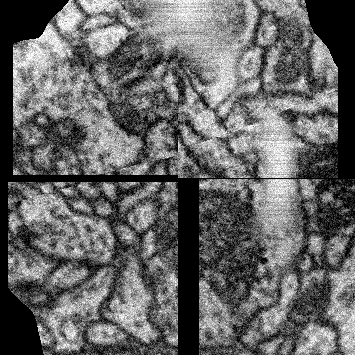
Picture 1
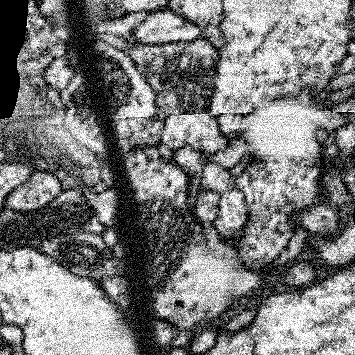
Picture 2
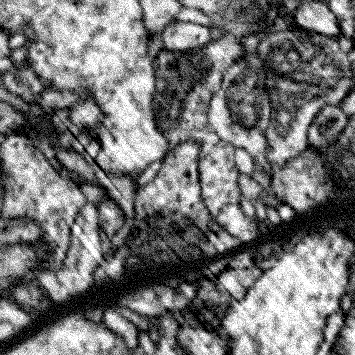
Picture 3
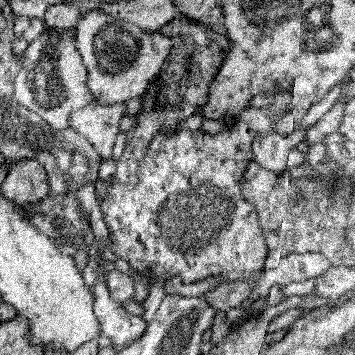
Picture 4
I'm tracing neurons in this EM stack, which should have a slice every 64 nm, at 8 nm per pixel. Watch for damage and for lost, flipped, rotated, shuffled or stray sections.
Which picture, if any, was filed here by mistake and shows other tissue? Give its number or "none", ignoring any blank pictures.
none

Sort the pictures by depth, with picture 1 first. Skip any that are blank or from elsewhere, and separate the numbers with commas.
1, 3, 2, 4

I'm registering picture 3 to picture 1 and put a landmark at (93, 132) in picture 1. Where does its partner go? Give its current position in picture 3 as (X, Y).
(131, 120)

